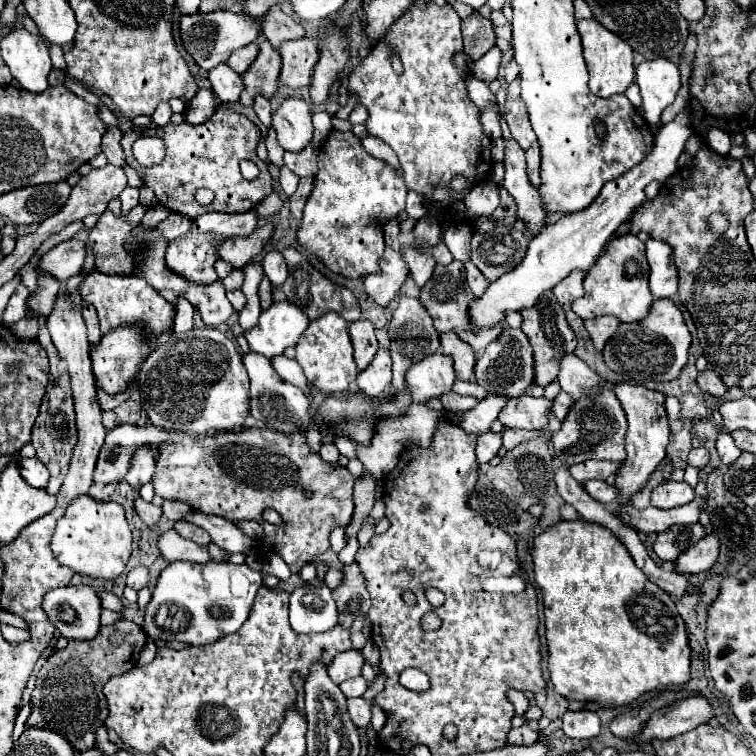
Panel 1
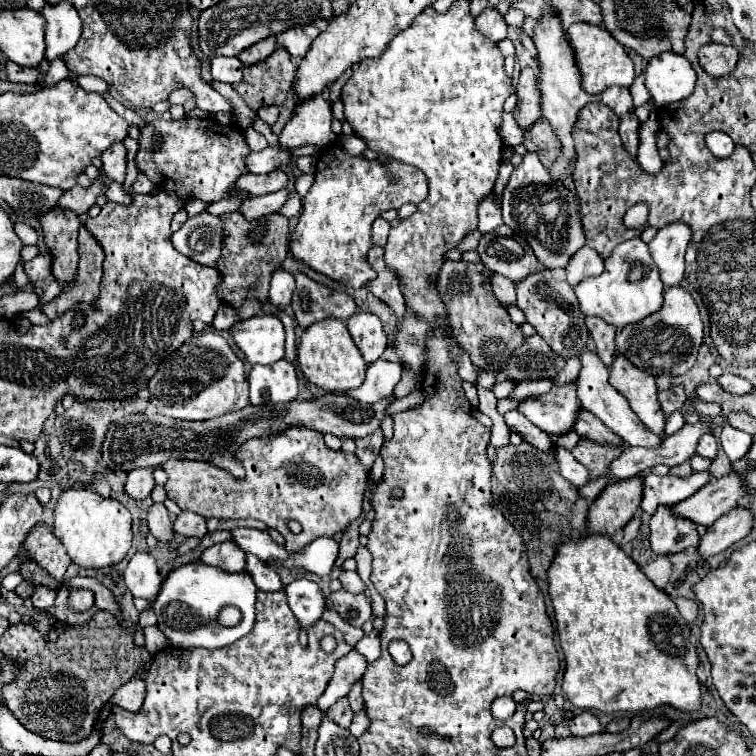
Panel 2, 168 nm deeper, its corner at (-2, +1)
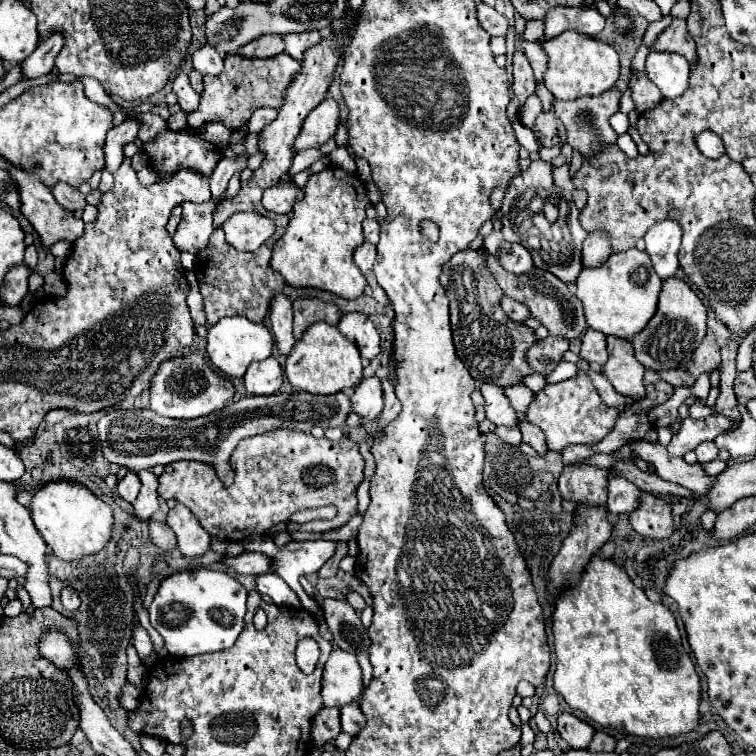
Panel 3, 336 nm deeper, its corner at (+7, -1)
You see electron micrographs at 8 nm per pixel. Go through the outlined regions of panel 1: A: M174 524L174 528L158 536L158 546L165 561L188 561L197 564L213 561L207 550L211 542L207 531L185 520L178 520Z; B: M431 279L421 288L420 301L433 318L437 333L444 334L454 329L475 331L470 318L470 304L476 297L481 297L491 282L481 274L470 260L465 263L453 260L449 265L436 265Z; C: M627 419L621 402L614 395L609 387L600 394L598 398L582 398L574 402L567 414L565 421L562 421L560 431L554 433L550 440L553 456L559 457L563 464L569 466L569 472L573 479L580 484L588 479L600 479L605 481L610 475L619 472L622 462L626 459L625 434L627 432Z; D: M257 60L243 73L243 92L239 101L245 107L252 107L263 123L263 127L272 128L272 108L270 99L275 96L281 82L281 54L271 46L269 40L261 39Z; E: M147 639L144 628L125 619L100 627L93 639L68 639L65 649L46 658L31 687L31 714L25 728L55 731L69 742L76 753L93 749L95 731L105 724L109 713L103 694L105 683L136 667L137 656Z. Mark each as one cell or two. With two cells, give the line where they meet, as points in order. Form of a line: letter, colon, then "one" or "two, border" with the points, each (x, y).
A: two, border (173, 530), (185, 538), (206, 546)
B: two, border (464, 263), (465, 280), (470, 290), (476, 296)
C: two, border (621, 463), (603, 459), (587, 459), (569, 466)
D: two, border (269, 100), (265, 96), (258, 94), (253, 100), (252, 106)
E: one

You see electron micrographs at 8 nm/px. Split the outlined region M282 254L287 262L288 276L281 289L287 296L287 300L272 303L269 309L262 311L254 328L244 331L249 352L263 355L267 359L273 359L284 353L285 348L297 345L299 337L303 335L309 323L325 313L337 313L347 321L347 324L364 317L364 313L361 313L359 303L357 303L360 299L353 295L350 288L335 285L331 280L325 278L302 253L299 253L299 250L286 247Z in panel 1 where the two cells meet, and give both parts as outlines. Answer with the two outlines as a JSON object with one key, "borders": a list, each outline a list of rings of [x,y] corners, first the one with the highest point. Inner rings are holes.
{"borders":[[[[286,247],[282,251],[283,258],[287,262],[288,276],[281,289],[287,296],[287,302],[299,307],[303,314],[307,315],[309,322],[321,317],[325,313],[334,312],[341,315],[342,319],[347,321],[347,324],[353,321],[361,320],[364,317],[364,313],[361,313],[359,309],[360,301],[359,297],[353,295],[350,288],[345,286],[335,285],[331,280],[325,278],[321,272],[317,271],[311,262],[307,260],[299,250],[292,247]]],[[[286,301],[275,302],[267,309],[262,311],[258,322],[254,324],[254,328],[244,331],[246,346],[249,352],[253,354],[263,355],[267,359],[273,359],[277,355],[284,353],[285,348],[297,345],[299,337],[309,325],[309,318],[303,314],[303,311]]]]}

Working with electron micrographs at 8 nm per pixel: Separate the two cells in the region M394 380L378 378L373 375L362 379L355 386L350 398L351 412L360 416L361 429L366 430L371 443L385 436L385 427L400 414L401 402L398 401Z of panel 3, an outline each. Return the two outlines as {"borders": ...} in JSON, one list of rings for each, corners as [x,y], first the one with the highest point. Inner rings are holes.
{"borders":[[[[373,375],[362,379],[355,386],[354,394],[350,398],[351,412],[360,416],[361,429],[366,430],[371,443],[381,440],[385,436],[385,427],[380,423],[380,416],[384,411],[384,399],[381,380]]],[[[384,377],[381,380],[384,399],[384,411],[380,416],[380,423],[383,425],[383,427],[386,427],[386,425],[392,422],[392,420],[394,420],[401,411],[401,402],[397,399],[393,383],[394,380],[388,377]]]]}

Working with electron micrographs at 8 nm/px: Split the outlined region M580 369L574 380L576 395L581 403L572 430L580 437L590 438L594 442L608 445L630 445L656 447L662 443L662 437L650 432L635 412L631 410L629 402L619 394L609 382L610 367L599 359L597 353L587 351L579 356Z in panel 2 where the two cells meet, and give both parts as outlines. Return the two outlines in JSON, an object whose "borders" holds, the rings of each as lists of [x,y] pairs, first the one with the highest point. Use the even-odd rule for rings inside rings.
{"borders":[[[[587,351],[579,356],[580,369],[577,373],[577,379],[574,380],[576,387],[576,395],[581,403],[581,406],[588,412],[592,412],[595,417],[607,426],[611,433],[617,434],[621,437],[624,446],[644,446],[656,447],[662,443],[662,437],[659,437],[653,432],[650,432],[641,420],[637,417],[635,412],[631,410],[629,402],[619,394],[611,383],[609,382],[610,367],[599,359],[597,353]]],[[[581,407],[572,427],[580,437],[590,438],[594,442],[608,445],[622,445],[622,439],[617,434],[611,433],[607,426],[600,422],[592,412],[588,412]]]]}

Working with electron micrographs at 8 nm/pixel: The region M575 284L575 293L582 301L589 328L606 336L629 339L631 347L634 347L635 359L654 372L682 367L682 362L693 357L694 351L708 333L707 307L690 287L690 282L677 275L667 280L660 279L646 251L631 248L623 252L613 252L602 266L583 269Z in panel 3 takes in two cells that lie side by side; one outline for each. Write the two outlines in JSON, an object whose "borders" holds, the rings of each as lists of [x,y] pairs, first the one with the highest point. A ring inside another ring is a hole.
{"borders":[[[[631,248],[613,252],[602,266],[585,268],[576,280],[576,296],[582,301],[589,328],[606,336],[629,339],[639,334],[654,316],[663,280],[654,271],[646,251]]],[[[675,275],[663,280],[654,316],[639,334],[629,338],[631,347],[634,347],[635,359],[654,372],[682,367],[682,362],[693,357],[694,351],[708,333],[706,308],[686,278]]]]}

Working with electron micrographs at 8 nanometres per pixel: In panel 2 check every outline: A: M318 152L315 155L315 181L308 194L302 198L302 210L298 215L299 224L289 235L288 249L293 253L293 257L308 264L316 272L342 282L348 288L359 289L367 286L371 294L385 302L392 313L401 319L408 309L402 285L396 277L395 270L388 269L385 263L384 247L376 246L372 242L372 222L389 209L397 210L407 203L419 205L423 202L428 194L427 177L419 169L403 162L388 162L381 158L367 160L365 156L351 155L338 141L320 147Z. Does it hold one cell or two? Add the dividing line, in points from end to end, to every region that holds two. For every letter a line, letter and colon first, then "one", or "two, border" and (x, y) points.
A: two, border (374, 245), (367, 252), (366, 260), (373, 268), (375, 276), (366, 285)

